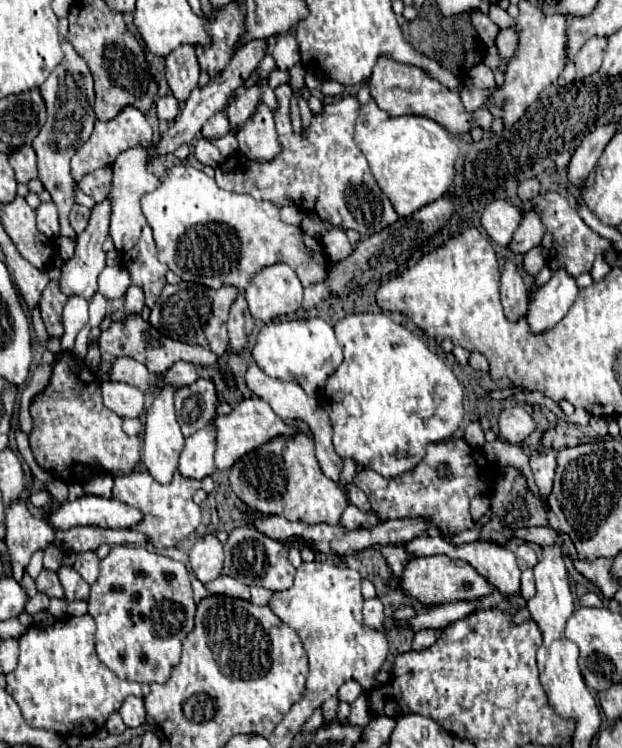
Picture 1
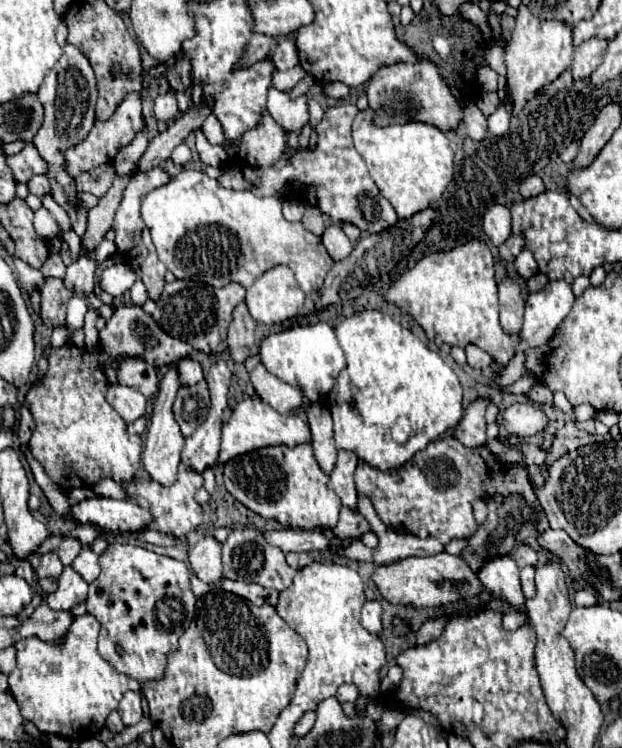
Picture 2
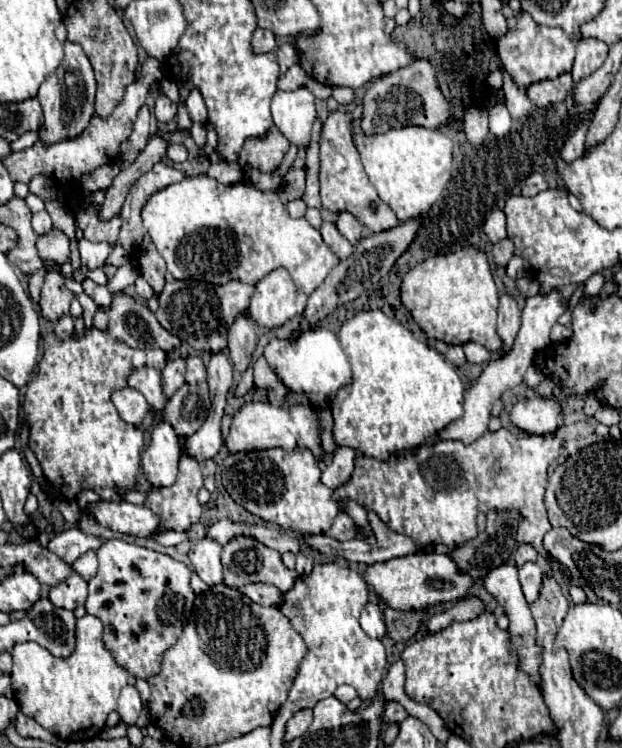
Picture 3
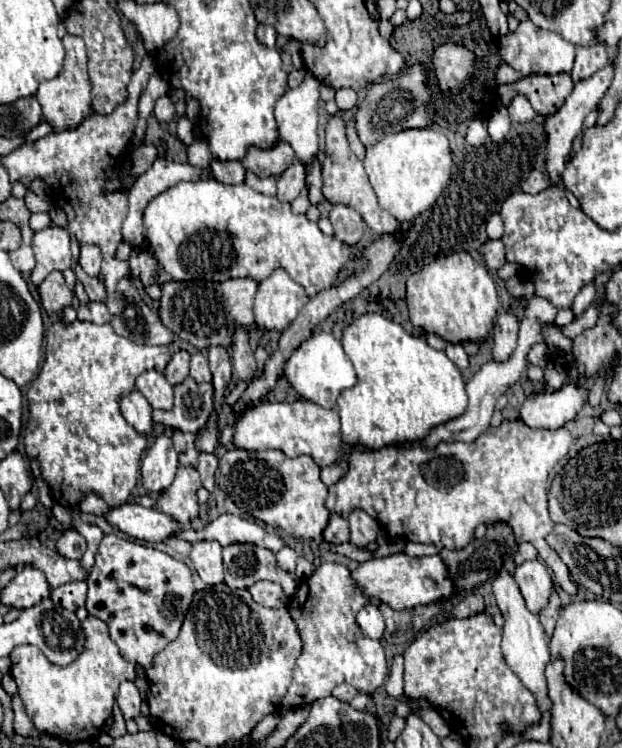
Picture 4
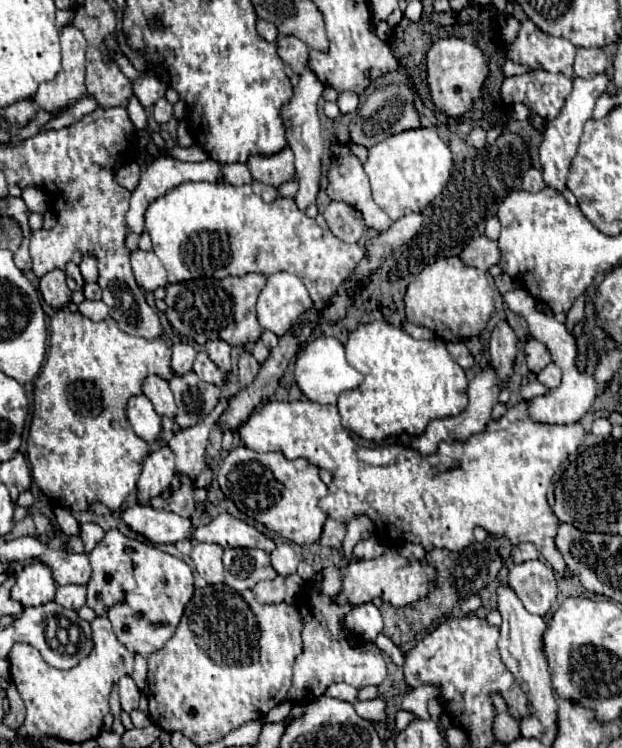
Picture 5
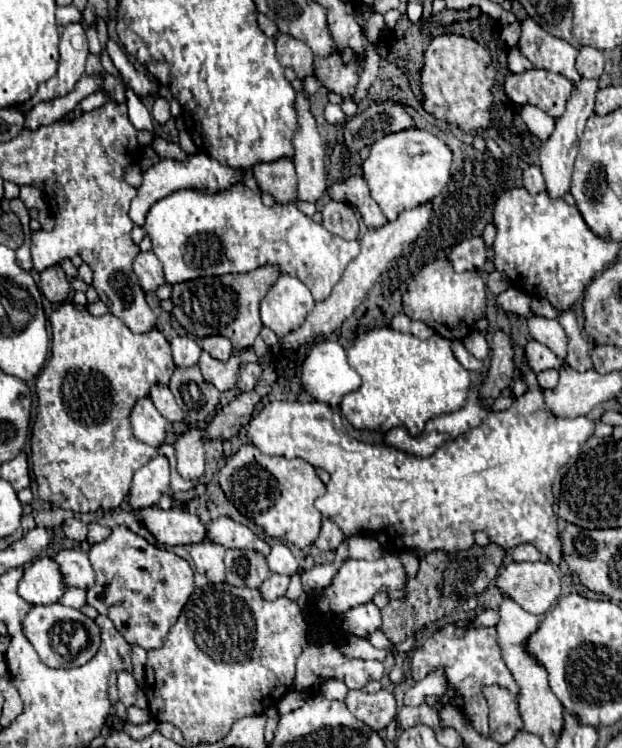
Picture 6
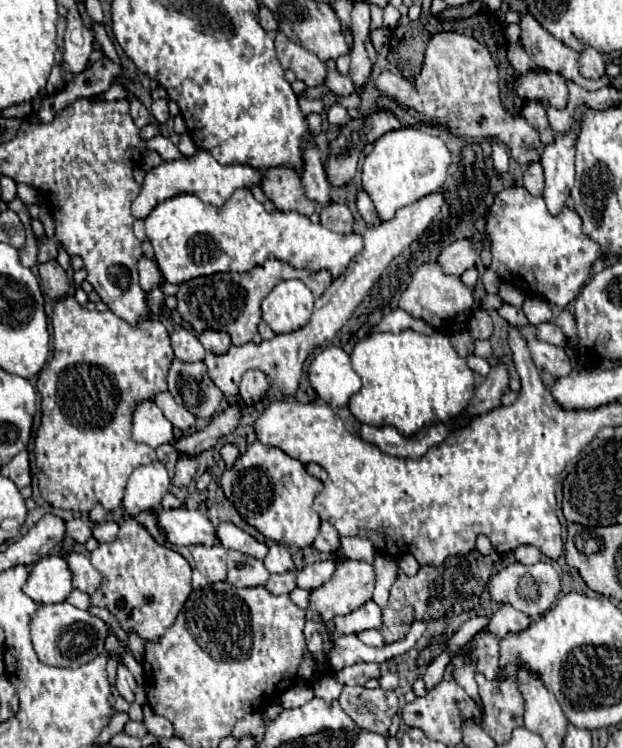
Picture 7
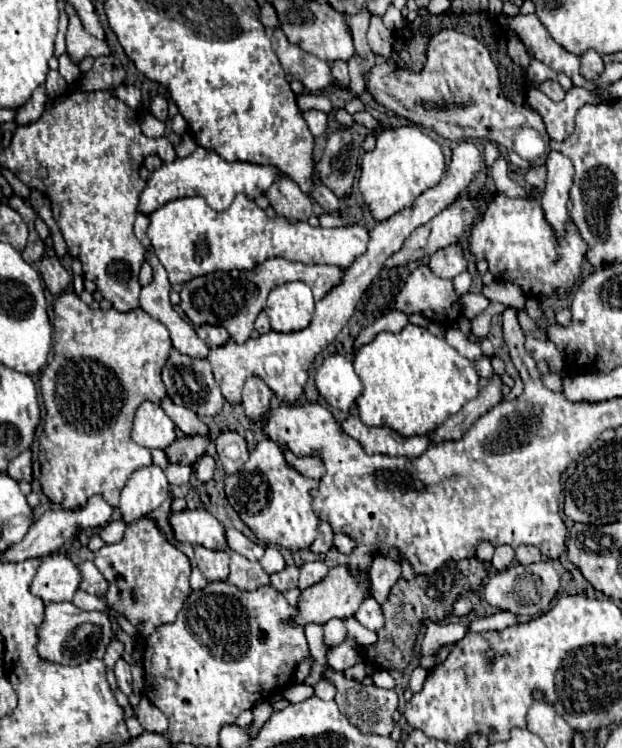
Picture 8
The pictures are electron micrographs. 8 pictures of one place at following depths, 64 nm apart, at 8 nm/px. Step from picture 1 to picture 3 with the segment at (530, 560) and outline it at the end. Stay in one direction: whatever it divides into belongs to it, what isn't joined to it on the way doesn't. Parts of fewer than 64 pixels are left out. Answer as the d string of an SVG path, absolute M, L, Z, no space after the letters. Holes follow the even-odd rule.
M520 544L516 554L514 554L514 560L516 560L518 568L524 566L526 562L536 562L536 558L538 558L538 552L530 544Z

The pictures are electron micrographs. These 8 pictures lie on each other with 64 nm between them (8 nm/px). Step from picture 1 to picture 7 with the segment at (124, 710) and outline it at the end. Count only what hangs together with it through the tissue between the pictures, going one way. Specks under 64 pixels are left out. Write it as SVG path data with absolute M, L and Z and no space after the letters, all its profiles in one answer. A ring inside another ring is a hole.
M118 664L118 676L116 676L116 688L120 692L120 696L124 696L128 702L134 700L134 688L136 688L136 680L130 674L130 670L124 664Z

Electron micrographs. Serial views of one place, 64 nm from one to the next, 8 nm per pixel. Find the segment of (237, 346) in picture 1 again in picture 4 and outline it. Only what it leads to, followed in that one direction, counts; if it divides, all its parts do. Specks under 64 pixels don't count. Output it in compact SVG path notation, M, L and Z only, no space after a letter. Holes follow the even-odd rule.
M244 330L234 332L232 360L234 360L234 368L236 368L236 374L240 376L240 380L252 380L254 378L256 360L254 360L254 352L250 346L250 334Z

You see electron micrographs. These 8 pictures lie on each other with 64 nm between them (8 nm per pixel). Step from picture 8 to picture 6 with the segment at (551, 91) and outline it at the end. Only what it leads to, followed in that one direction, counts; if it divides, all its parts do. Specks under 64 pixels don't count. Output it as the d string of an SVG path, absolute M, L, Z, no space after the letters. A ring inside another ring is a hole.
M538 68L508 76L504 88L510 100L518 106L534 104L548 112L552 118L560 118L564 114L566 102L572 94L570 80L566 80L562 74Z

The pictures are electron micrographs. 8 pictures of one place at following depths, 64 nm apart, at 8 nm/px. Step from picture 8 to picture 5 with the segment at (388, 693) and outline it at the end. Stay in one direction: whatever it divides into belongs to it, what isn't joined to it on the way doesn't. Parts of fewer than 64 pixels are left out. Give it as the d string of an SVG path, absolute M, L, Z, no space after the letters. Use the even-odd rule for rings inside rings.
M376 696L372 700L354 700L352 702L356 714L368 722L386 722L388 718L388 702L382 696Z

